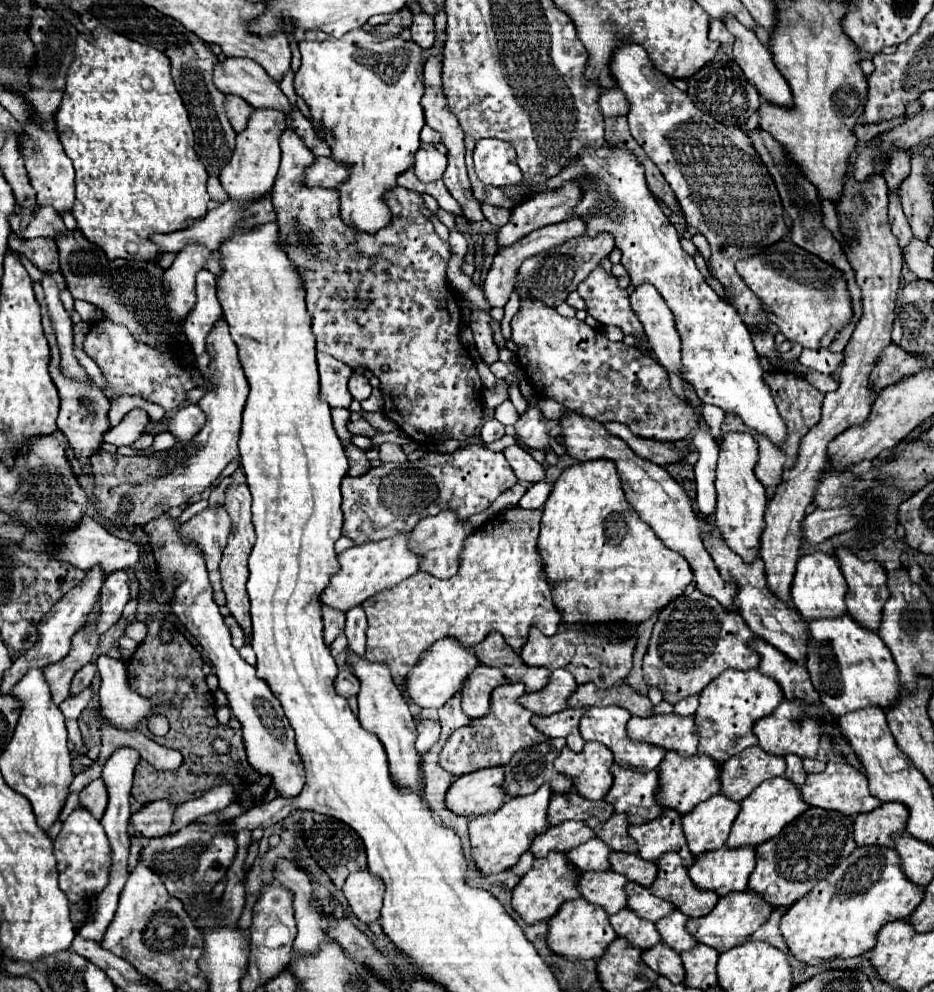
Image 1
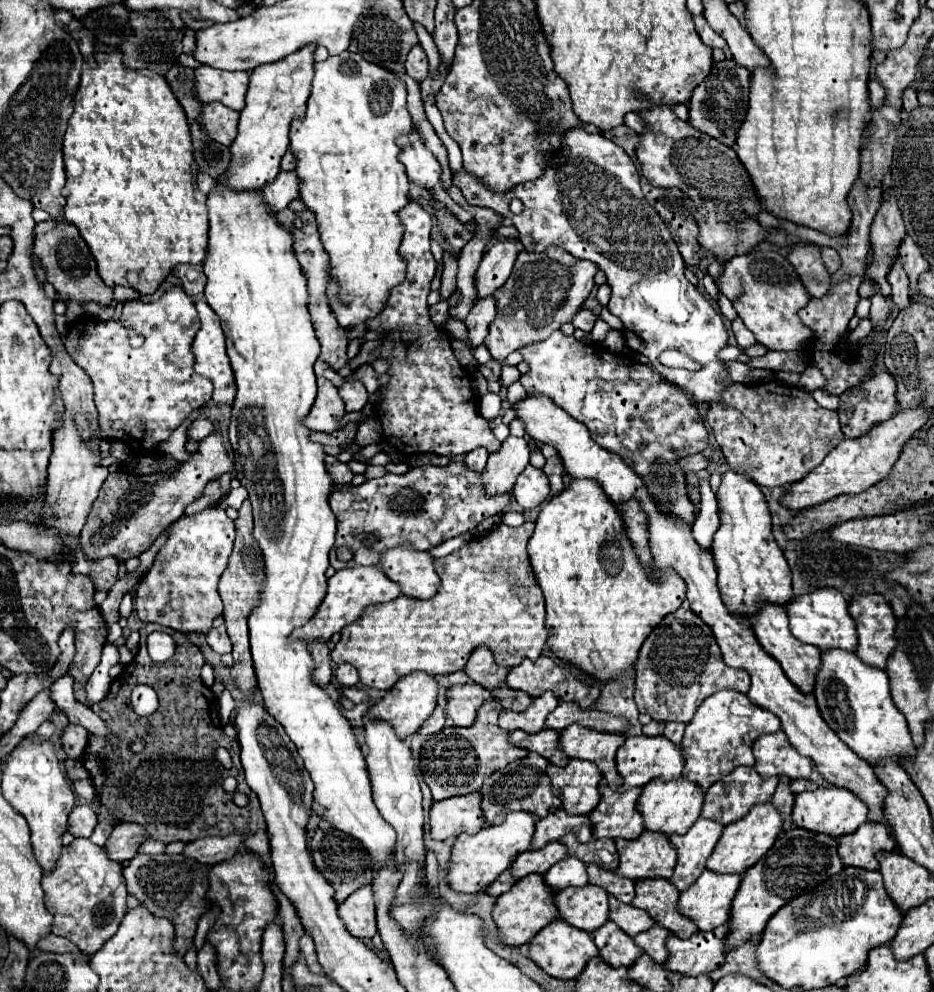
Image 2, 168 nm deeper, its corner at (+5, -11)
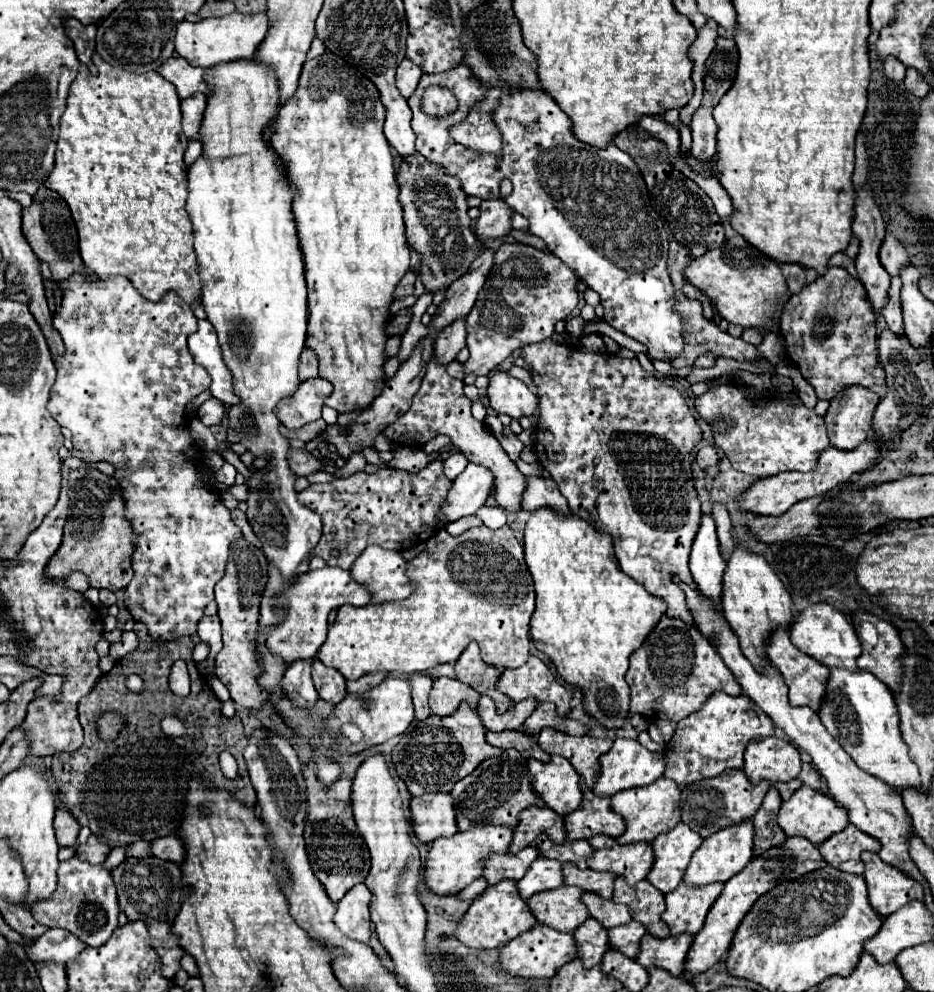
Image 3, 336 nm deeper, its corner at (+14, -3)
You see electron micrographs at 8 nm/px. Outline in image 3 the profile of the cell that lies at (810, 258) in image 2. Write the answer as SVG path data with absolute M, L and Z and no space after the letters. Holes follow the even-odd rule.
M783 263L781 271L785 275L785 281L789 281L789 293L799 293L805 287L807 269L797 263Z

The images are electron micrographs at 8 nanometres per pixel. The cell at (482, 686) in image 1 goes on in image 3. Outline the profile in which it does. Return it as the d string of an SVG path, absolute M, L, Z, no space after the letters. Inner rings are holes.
M439 677L433 681L433 689L429 695L429 707L435 715L445 717L445 715L455 713L461 701L467 701L469 705L477 707L479 699L481 695L473 687L461 683L459 679Z

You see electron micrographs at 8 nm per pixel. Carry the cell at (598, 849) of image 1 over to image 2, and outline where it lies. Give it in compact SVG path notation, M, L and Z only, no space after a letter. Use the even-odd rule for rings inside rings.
M566 857L546 871L544 881L552 891L560 891L560 889L566 889L572 885L584 887L584 885L588 885L586 865L576 857Z

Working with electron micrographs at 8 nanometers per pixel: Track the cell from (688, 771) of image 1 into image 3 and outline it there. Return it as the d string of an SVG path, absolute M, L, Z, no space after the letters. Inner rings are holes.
M667 777L657 779L653 785L633 787L633 789L625 789L625 791L613 795L611 797L613 811L621 813L621 817L627 823L627 831L621 837L617 837L617 841L619 843L635 843L635 841L651 843L659 833L671 831L681 821L679 799L681 799L679 785Z

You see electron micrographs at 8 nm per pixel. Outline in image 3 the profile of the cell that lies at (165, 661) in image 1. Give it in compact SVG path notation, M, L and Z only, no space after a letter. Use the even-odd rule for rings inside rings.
M141 621L135 623L133 631L139 637L139 647L119 659L109 673L101 675L93 691L79 701L79 721L85 731L83 745L77 751L55 755L57 765L51 765L53 781L57 783L57 797L81 825L87 825L91 833L101 835L111 847L177 833L187 809L189 779L199 779L205 771L211 775L213 787L231 789L235 799L245 807L255 807L257 803L243 761L243 747L247 741L243 725L237 717L225 719L221 715L221 701L195 667L195 643L191 637L173 641L153 639L147 625ZM177 659L187 663L191 675L191 693L183 699L173 695L167 685L169 669ZM129 673L143 677L145 691L141 695L133 695L123 685ZM107 711L117 711L125 719L125 729L113 741L103 741L97 731L97 721ZM169 715L177 715L183 721L185 733L181 737L169 737L161 731L161 719ZM223 749L239 763L235 781L217 773L217 753Z

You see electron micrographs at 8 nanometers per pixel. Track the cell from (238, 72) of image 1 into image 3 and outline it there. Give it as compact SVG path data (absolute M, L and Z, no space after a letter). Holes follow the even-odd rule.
M171 57L169 61L165 61L165 65L161 65L161 75L175 85L177 93L181 99L187 99L193 93L211 93L211 87L205 81L205 67L193 67L189 65L189 61L185 61L183 57Z

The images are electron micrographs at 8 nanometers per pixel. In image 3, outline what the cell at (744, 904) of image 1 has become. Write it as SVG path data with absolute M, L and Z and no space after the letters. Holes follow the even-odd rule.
M647 933L641 939L641 953L637 955L637 961L643 967L655 965L673 975L683 975L687 953L693 945L693 939L695 939L695 935L691 935L691 933L673 935L667 939L659 939L659 937L653 937Z

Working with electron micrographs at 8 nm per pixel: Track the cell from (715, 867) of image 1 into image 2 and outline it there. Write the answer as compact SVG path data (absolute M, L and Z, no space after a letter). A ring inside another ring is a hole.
M706 869L692 887L680 893L678 911L694 921L700 931L716 929L728 921L738 885L740 875L718 875Z

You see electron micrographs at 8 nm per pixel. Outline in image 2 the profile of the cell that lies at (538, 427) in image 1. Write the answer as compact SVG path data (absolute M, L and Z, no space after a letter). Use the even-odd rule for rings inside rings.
M508 437L498 453L488 457L488 463L482 471L482 487L486 493L510 493L518 473L528 465L530 447L520 437Z

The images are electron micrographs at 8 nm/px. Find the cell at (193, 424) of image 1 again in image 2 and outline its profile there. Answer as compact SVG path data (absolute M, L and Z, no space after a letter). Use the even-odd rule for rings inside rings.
M196 419L190 429L188 429L188 439L196 439L202 441L204 437L208 437L214 431L214 423L210 419Z

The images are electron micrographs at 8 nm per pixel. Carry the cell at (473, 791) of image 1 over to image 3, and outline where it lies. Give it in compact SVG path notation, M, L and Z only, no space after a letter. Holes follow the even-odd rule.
M425 793L423 797L411 799L411 819L413 819L413 831L421 843L431 843L437 837L449 837L455 835L457 819L455 819L455 797L451 793Z

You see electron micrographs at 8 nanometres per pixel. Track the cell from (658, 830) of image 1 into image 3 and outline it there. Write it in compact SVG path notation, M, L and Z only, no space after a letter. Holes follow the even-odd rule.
M597 835L589 841L595 849L593 857L589 859L589 869L611 871L625 877L629 885L637 885L653 867L653 849L645 841L617 845L617 839L607 835Z

